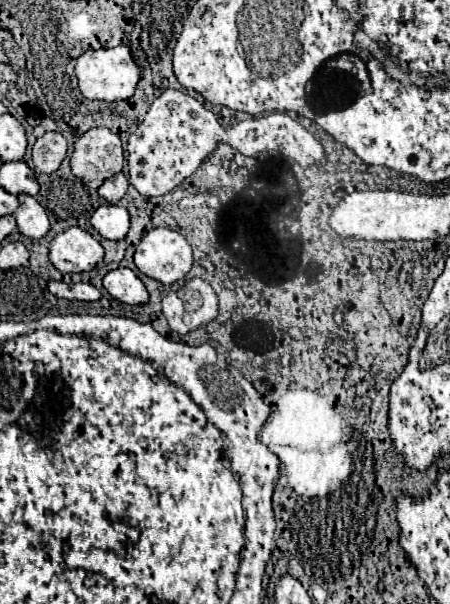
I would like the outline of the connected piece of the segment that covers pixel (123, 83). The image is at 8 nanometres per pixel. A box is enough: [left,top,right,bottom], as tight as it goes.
[75,44,143,102]

